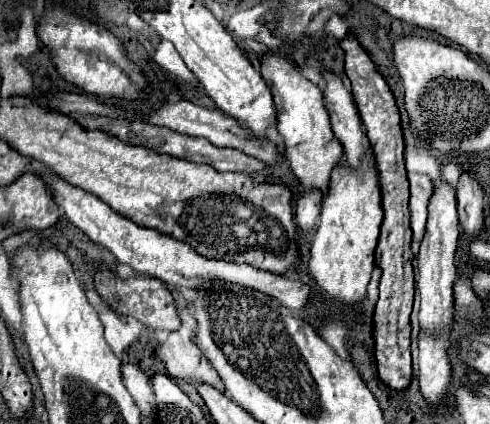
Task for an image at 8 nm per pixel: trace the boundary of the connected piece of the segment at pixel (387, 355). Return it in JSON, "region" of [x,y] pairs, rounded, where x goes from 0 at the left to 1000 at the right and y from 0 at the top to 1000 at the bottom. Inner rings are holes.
{"region":[[[724,85],[696,94],[696,113],[704,118],[704,175],[716,189],[724,245],[733,274],[745,292],[749,325],[757,335],[757,354],[765,368],[773,439],[778,439],[778,481],[782,481],[782,528],[778,557],[765,590],[765,627],[778,632],[773,660],[773,712],[761,741],[761,802],[765,802],[765,854],[773,892],[786,910],[802,920],[831,920],[839,906],[843,868],[839,868],[839,726],[843,726],[843,594],[839,594],[839,533],[835,533],[835,429],[827,410],[822,382],[822,321],[814,302],[814,269],[806,250],[806,231],[786,193],[786,184],[769,170],[753,127],[733,108]]]}

